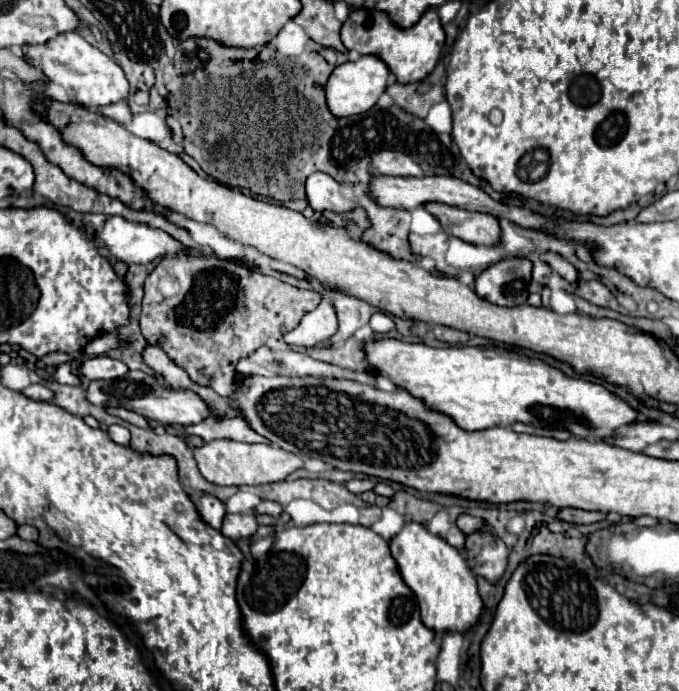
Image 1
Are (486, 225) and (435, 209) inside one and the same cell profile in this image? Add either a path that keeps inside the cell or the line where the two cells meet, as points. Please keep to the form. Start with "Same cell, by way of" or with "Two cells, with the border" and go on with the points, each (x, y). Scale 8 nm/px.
Same cell, by way of (479, 221)

